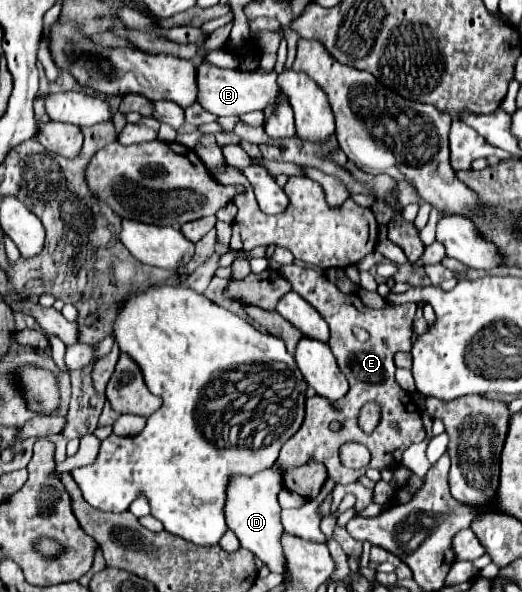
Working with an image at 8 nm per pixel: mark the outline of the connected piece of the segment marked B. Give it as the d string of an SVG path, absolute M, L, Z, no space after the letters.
M202 62L196 68L196 84L198 84L198 104L214 114L214 116L240 116L254 110L264 110L268 104L276 106L284 96L276 84L276 72L258 74L258 72L244 72L244 70L228 70L218 68L208 62Z

